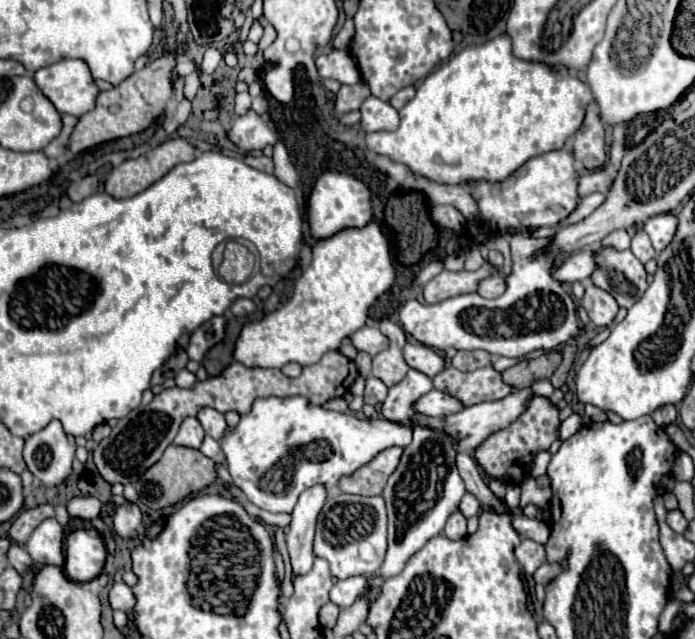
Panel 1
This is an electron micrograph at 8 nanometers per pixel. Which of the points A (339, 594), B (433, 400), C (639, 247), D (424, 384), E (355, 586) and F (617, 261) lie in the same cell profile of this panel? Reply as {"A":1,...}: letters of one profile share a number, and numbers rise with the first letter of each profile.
{"A":1,"B":2,"C":3,"D":4,"E":1,"F":5}

